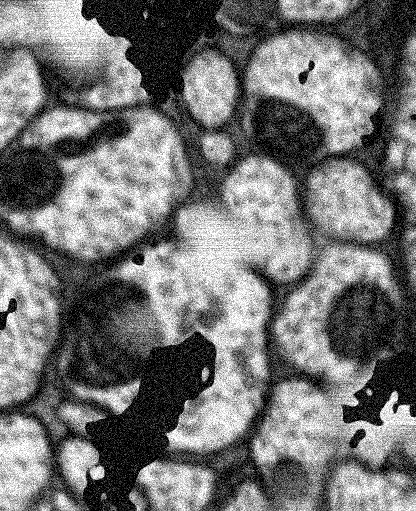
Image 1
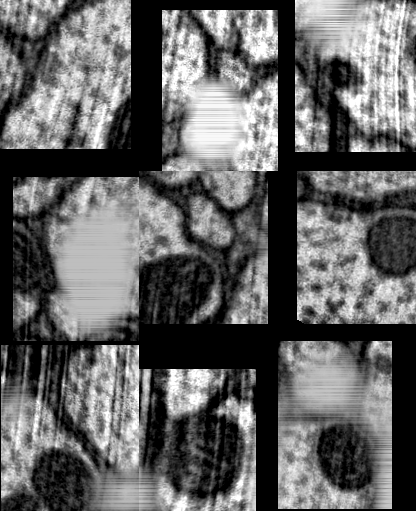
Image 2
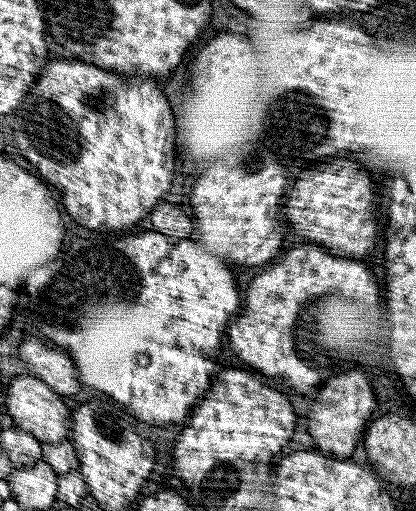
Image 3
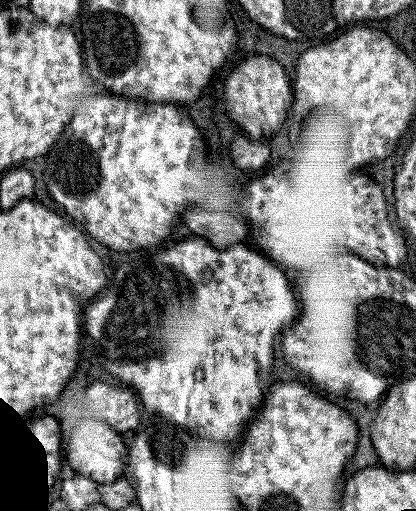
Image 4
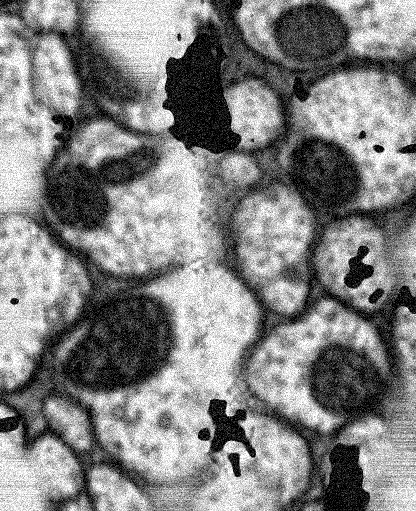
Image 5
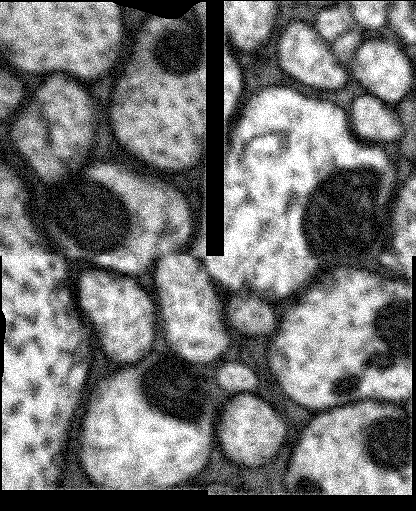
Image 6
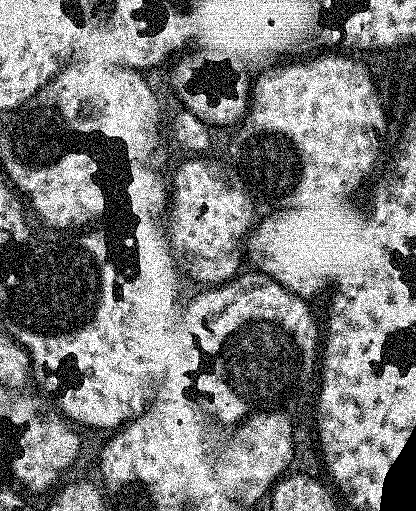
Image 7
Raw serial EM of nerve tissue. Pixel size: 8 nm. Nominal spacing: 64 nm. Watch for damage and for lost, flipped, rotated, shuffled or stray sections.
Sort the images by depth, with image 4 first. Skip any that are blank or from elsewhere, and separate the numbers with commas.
4, 3, 7, 2, 5, 1, 6

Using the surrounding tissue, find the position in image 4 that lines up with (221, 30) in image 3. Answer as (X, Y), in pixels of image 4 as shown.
(249, 52)

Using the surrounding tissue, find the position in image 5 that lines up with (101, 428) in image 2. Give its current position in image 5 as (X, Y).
(43, 255)

